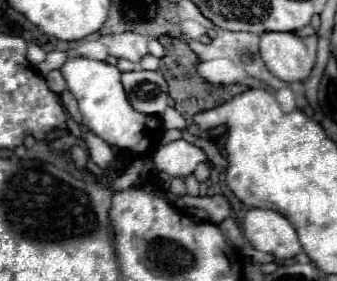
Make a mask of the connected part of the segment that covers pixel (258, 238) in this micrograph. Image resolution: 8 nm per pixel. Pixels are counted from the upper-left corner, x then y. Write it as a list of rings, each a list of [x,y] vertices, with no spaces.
[[[249,209],[245,215],[245,239],[275,259],[291,259],[301,253],[301,243],[293,225],[273,209]]]

